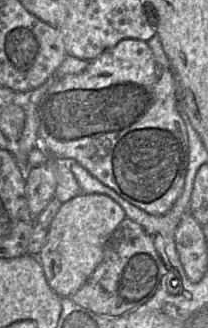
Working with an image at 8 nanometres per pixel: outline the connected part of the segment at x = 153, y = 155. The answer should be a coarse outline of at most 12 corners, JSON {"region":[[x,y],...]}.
{"region":[[122,40],[58,77],[39,146],[154,216],[181,195],[176,79]]}

